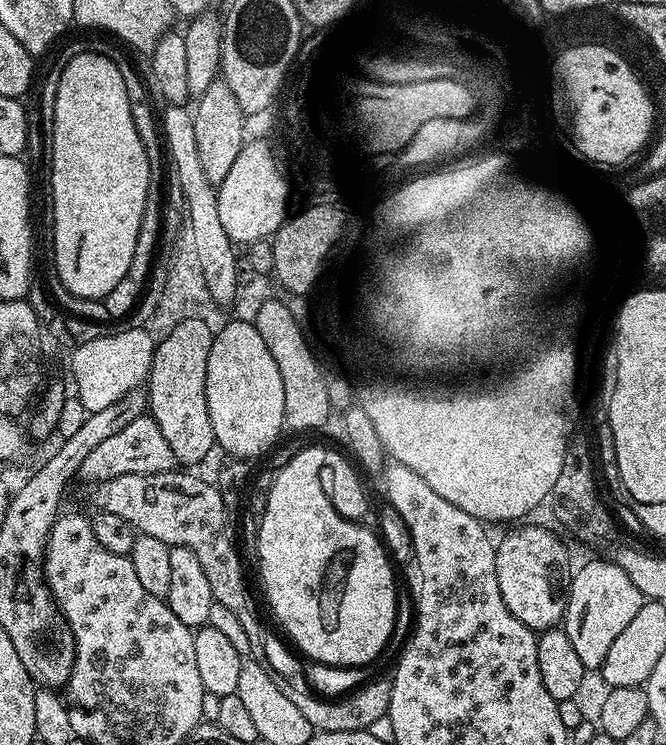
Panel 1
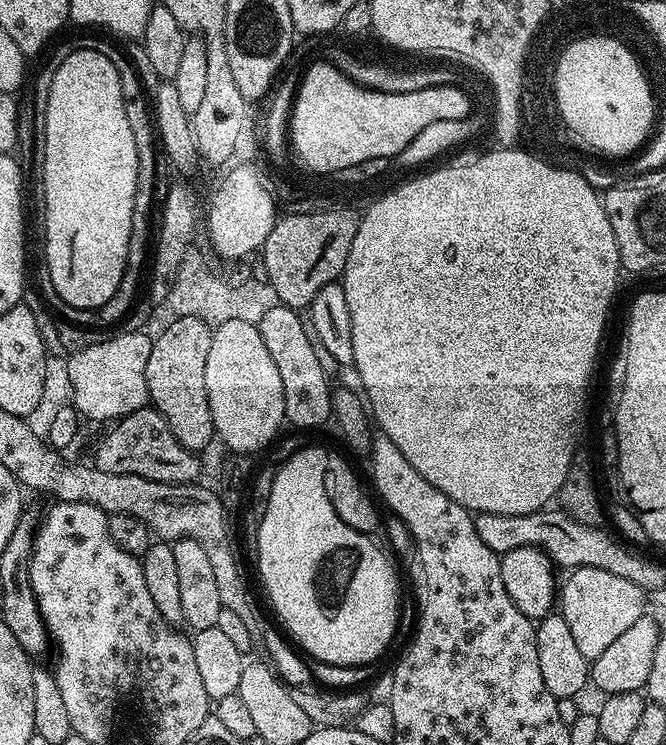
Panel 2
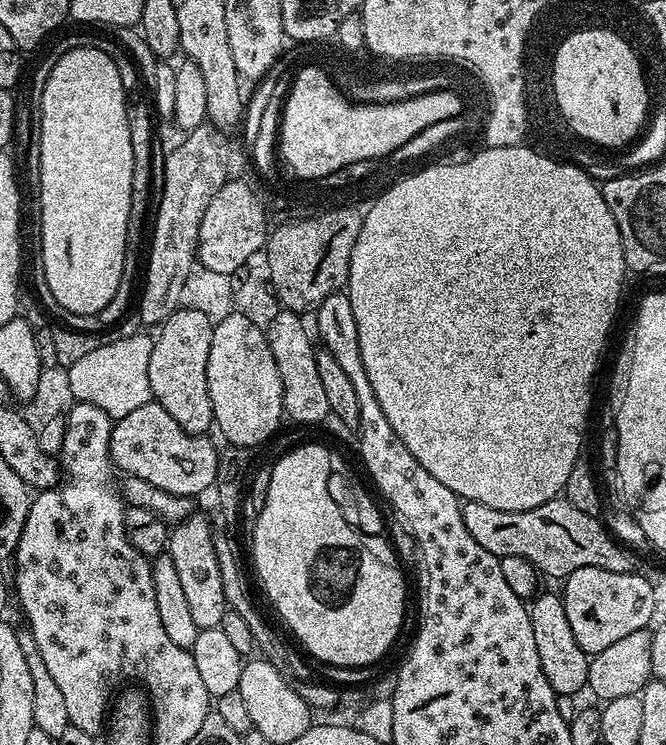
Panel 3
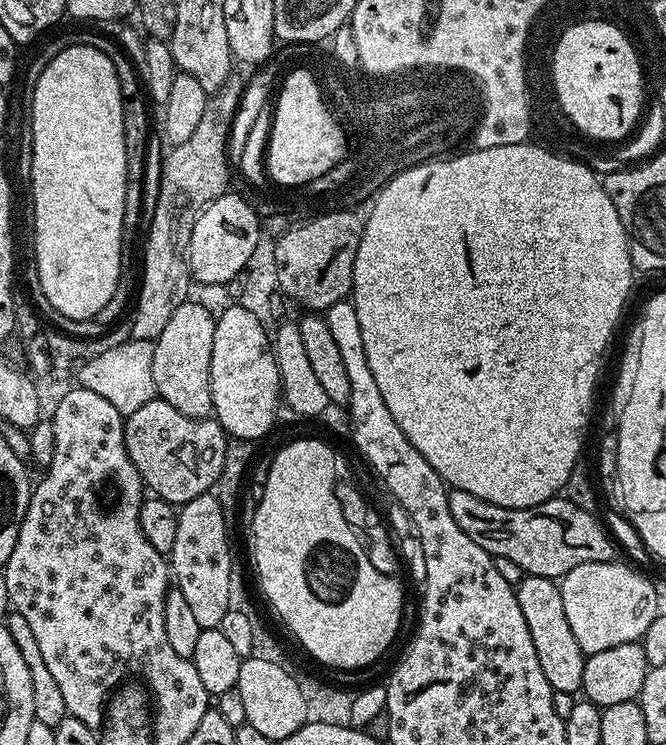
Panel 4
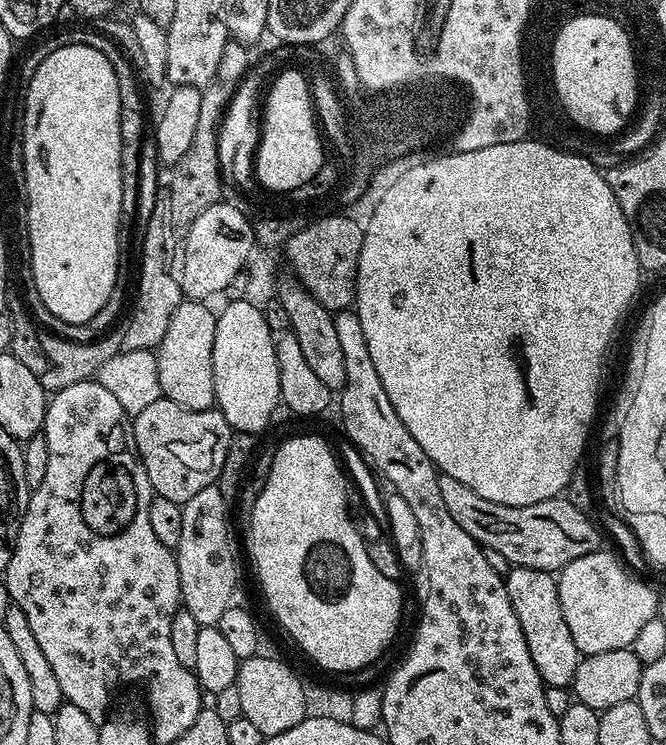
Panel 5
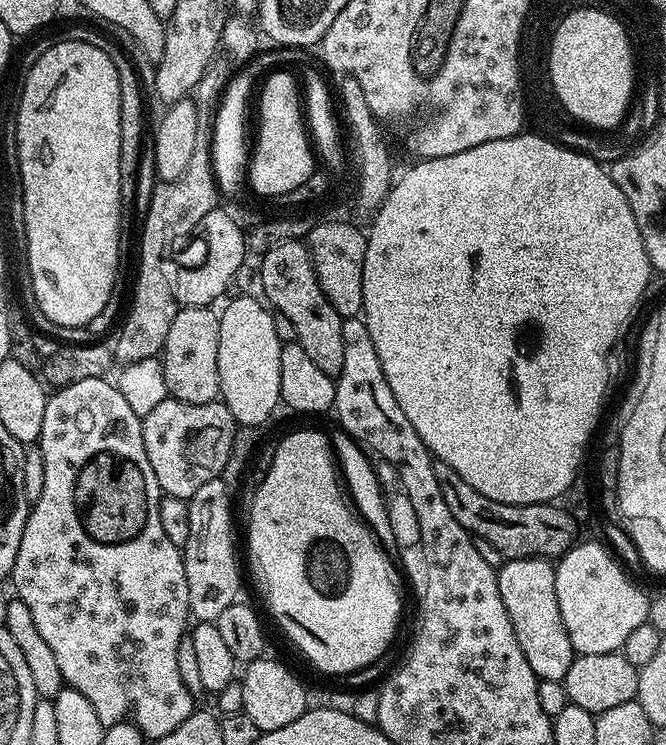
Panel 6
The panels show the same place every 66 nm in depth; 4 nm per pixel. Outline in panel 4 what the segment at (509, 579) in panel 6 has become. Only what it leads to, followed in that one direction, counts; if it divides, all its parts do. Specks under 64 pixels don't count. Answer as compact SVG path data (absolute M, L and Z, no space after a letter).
M525 575L515 589L518 607L526 618L530 638L534 638L534 650L538 654L538 662L542 662L542 674L546 674L546 682L550 682L553 692L579 693L586 653L578 646L574 633L570 631L566 609L562 607L559 583L550 578Z

